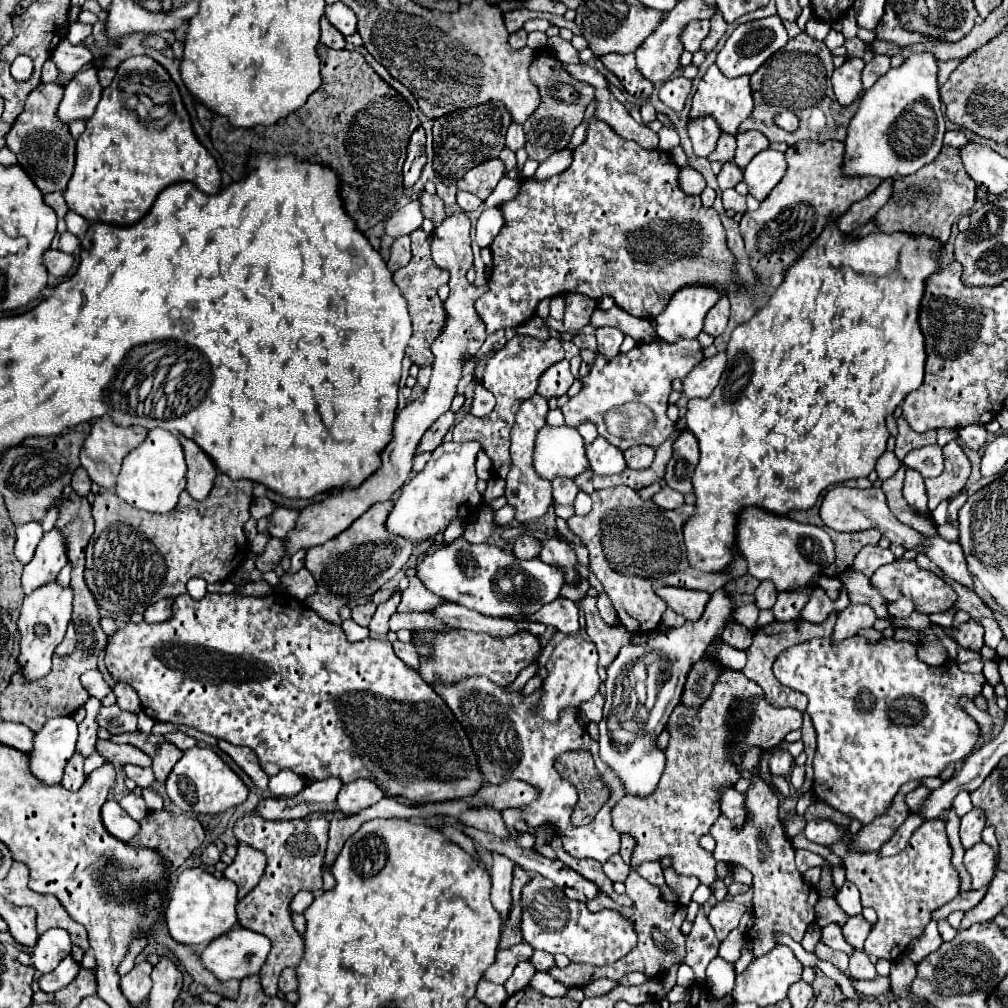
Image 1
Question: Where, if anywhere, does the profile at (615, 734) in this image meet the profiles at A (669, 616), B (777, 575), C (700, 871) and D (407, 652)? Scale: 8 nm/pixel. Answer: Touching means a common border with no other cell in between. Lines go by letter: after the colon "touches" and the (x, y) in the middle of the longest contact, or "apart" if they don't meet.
A: touches (680, 625)
B: apart
C: touches (657, 784)
D: apart

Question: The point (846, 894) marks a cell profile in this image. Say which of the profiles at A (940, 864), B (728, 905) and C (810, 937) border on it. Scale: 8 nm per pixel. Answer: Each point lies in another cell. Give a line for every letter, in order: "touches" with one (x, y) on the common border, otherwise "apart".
A: touches (857, 889)
B: apart
C: apart

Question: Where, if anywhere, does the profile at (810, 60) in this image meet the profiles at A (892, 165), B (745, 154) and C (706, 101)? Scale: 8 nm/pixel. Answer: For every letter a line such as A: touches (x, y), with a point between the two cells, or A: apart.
A: touches (853, 116)
B: touches (756, 130)
C: touches (753, 104)

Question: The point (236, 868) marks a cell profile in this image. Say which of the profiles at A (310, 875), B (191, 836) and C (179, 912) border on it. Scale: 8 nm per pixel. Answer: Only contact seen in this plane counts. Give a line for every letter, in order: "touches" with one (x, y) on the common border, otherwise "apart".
A: touches (263, 870)
B: apart
C: touches (235, 885)

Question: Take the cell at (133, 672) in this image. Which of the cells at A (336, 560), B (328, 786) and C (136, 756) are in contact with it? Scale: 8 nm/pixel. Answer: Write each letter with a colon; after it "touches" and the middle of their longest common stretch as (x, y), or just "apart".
A: touches (327, 620)
B: touches (330, 777)
C: apart

